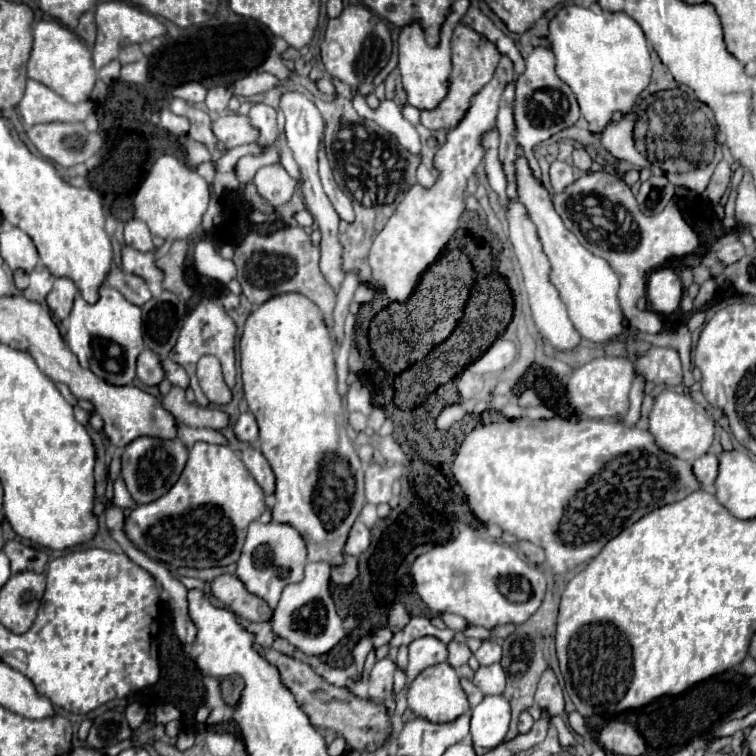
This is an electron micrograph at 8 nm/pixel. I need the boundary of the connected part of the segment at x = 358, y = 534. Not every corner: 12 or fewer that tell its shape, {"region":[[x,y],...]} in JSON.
{"region":[[358,520],[344,552],[360,556],[370,544],[370,530]]}

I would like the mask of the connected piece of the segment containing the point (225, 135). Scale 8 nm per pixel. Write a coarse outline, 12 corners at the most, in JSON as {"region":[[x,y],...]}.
{"region":[[246,116],[212,120],[212,132],[228,148],[256,140]]}

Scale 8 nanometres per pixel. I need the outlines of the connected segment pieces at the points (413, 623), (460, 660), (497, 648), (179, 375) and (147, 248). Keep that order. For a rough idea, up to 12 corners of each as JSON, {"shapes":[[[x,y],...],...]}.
{"shapes":[[[428,618],[410,622],[392,636],[392,646],[408,646],[422,636],[434,636],[446,644],[454,632],[438,630]],[[448,644],[448,664],[464,666],[472,652],[466,644]],[[484,640],[474,656],[482,666],[500,662],[502,646]],[[164,360],[168,380],[174,386],[188,388],[190,380],[184,368]],[[128,220],[124,240],[140,252],[152,252],[152,234],[140,220]]]}

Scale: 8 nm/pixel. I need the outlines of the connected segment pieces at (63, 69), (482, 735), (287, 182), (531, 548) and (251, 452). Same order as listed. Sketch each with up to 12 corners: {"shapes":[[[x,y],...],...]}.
{"shapes":[[[56,20],[34,24],[28,78],[70,104],[96,82],[92,54]],[[484,696],[472,708],[474,746],[496,748],[510,726],[504,696]],[[282,164],[254,176],[260,196],[286,204],[298,186]],[[520,542],[520,550],[532,564],[544,562],[540,546],[530,542]],[[256,446],[242,450],[242,462],[264,494],[274,494],[274,472]]]}

